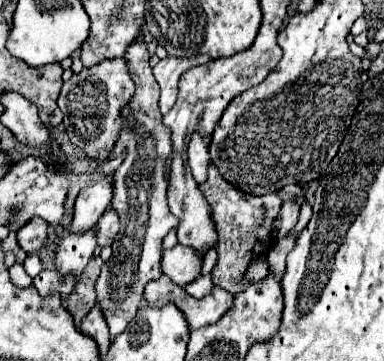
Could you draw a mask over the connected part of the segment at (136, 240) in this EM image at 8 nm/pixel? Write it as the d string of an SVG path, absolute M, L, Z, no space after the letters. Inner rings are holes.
M143 36L137 38L137 42L133 42L123 56L127 60L129 74L137 86L129 102L131 104L129 122L141 122L143 130L135 132L131 128L123 128L111 152L111 158L125 152L123 164L113 174L115 186L111 202L111 206L119 212L121 230L111 246L113 258L109 258L103 264L95 286L97 304L101 306L103 316L107 320L111 340L117 334L121 334L133 320L147 282L157 280L161 276L161 256L163 256L161 240L179 226L179 220L169 212L165 198L167 180L163 178L163 164L171 154L171 134L169 128L163 124L163 116L159 112L159 86L149 66L149 54L145 50Z

